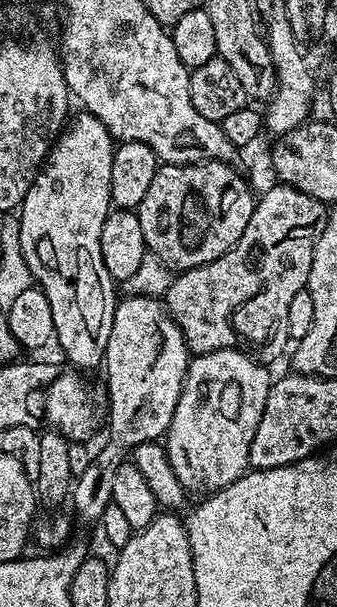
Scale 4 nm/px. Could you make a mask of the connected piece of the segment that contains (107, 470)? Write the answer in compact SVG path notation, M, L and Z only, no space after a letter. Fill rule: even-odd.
M128 295L117 304L114 323L110 327L110 341L106 343L104 352L104 361L109 364L106 429L108 425L112 434L100 450L95 450L90 467L82 471L80 477L75 478L70 502L72 501L73 507L76 508L78 520L99 522L102 511L106 511L106 507L112 504L114 471L118 471L118 467L125 464L126 454L147 441L160 441L167 434L170 419L174 419L174 407L178 407L178 395L182 391L189 360L190 350L182 331L172 322L167 308L157 298Z

